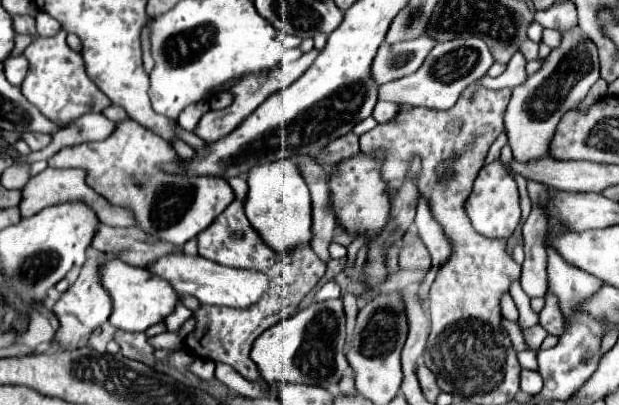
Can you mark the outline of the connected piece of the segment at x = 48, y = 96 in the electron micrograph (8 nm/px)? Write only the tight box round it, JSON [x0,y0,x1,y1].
[21,31,111,125]

